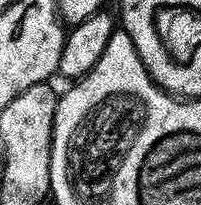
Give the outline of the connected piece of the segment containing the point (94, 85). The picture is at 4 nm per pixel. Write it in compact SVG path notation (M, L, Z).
M122 29L114 30L107 47L104 48L103 55L100 56L92 71L85 73L83 77L70 85L73 86L65 93L63 91L58 98L53 124L52 155L54 157L57 157L57 149L65 149L65 137L69 137L69 129L73 129L73 121L77 121L81 113L85 113L85 105L89 105L89 93L101 93L101 89L105 89L105 93L113 93L117 85L133 85L129 93L141 93L141 97L145 97L145 105L149 105L149 93L159 93L163 90L160 85L154 83L153 77L143 67L131 37Z

